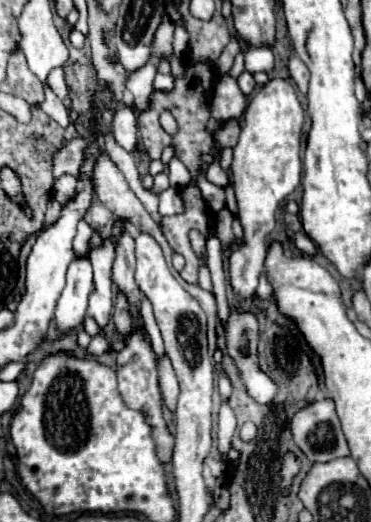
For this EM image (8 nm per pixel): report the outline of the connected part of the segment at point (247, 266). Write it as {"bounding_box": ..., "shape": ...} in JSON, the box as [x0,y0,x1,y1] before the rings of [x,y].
{"bounding_box":[230,79,304,298],"shape":[[[272,79],[250,100],[244,126],[234,148],[232,184],[238,200],[238,216],[244,228],[244,242],[230,254],[230,284],[240,298],[256,292],[258,278],[264,270],[264,238],[274,230],[276,212],[286,196],[300,184],[300,134],[304,110],[295,87],[285,79]]]}

